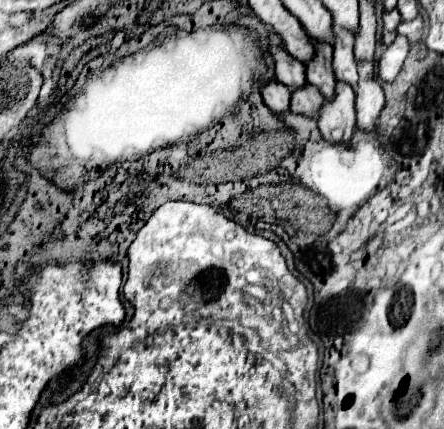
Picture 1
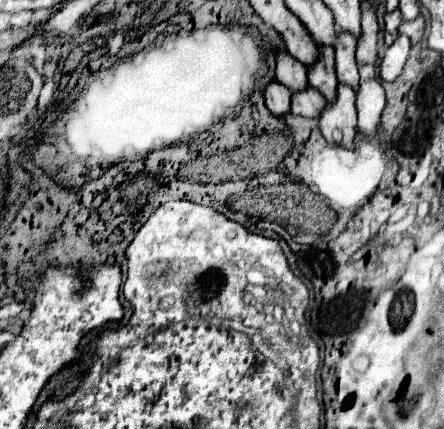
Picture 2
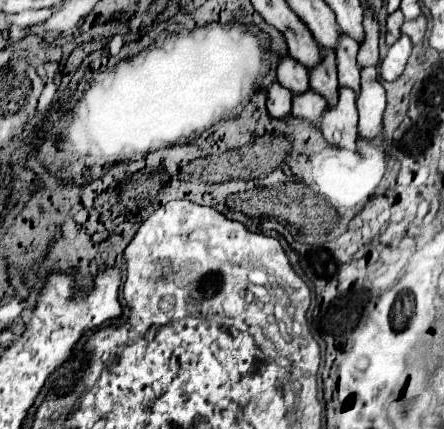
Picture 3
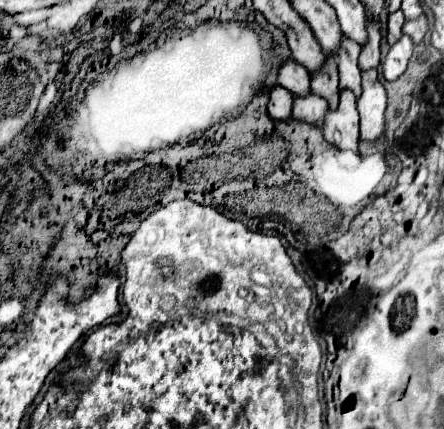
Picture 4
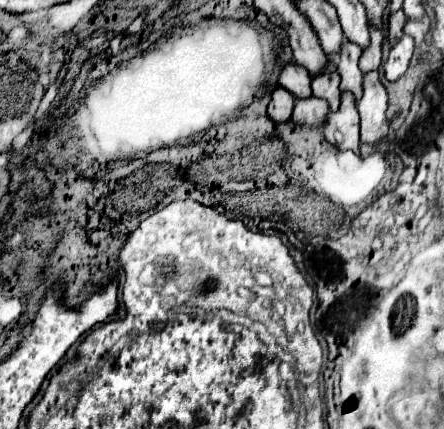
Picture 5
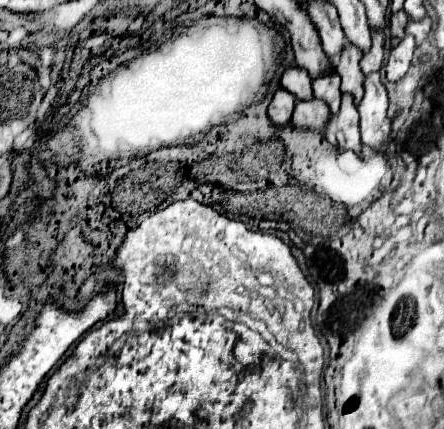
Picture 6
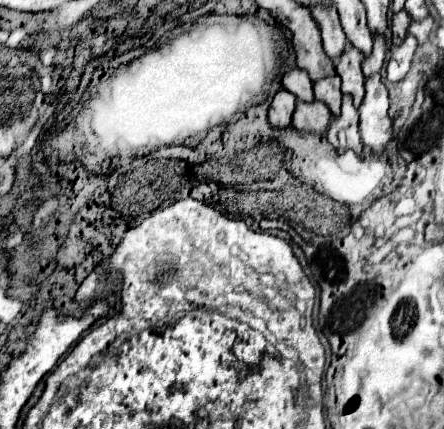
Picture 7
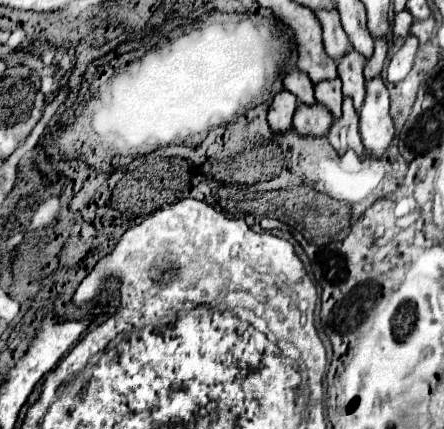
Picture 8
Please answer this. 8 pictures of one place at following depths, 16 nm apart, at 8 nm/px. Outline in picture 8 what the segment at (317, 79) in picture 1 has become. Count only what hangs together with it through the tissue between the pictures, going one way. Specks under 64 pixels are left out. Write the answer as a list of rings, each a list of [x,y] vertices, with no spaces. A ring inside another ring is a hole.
[[[324,80],[320,84],[314,86],[314,92],[316,92],[316,100],[320,104],[324,104],[334,118],[340,118],[342,116],[342,100],[344,100],[344,94],[342,94],[342,84],[340,80]]]

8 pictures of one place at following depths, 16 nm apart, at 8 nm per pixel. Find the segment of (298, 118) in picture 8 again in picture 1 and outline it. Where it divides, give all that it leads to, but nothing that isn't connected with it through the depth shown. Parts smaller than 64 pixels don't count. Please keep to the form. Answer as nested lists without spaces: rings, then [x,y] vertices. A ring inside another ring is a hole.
[[[306,84],[304,88],[292,92],[290,112],[302,114],[308,118],[316,118],[316,112],[320,112],[320,104],[324,104],[324,96],[314,86]]]

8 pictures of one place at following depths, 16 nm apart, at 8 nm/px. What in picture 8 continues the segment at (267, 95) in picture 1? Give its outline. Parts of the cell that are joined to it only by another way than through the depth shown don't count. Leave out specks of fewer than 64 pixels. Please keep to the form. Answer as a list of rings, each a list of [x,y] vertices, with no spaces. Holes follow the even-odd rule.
[[[280,92],[270,110],[268,110],[268,124],[272,128],[272,132],[280,132],[280,134],[286,134],[292,130],[292,118],[294,118],[294,112],[296,112],[296,106],[298,106],[298,100],[296,96],[292,96],[290,92]]]

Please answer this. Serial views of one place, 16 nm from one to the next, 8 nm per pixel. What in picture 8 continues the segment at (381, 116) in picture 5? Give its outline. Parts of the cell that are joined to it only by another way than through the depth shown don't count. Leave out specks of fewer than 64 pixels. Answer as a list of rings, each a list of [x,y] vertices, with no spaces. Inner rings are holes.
[[[376,76],[366,84],[366,100],[360,112],[360,136],[370,158],[384,158],[394,140],[396,126],[390,116],[390,92]]]

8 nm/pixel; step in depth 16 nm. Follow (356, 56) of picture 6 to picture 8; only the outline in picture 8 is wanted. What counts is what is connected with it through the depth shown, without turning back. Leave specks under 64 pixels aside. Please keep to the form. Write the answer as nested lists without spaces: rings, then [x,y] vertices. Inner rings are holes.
[[[350,50],[348,56],[344,56],[338,62],[338,74],[342,80],[342,92],[344,96],[354,100],[356,112],[360,112],[366,96],[366,80],[364,80],[364,58],[356,52]]]

